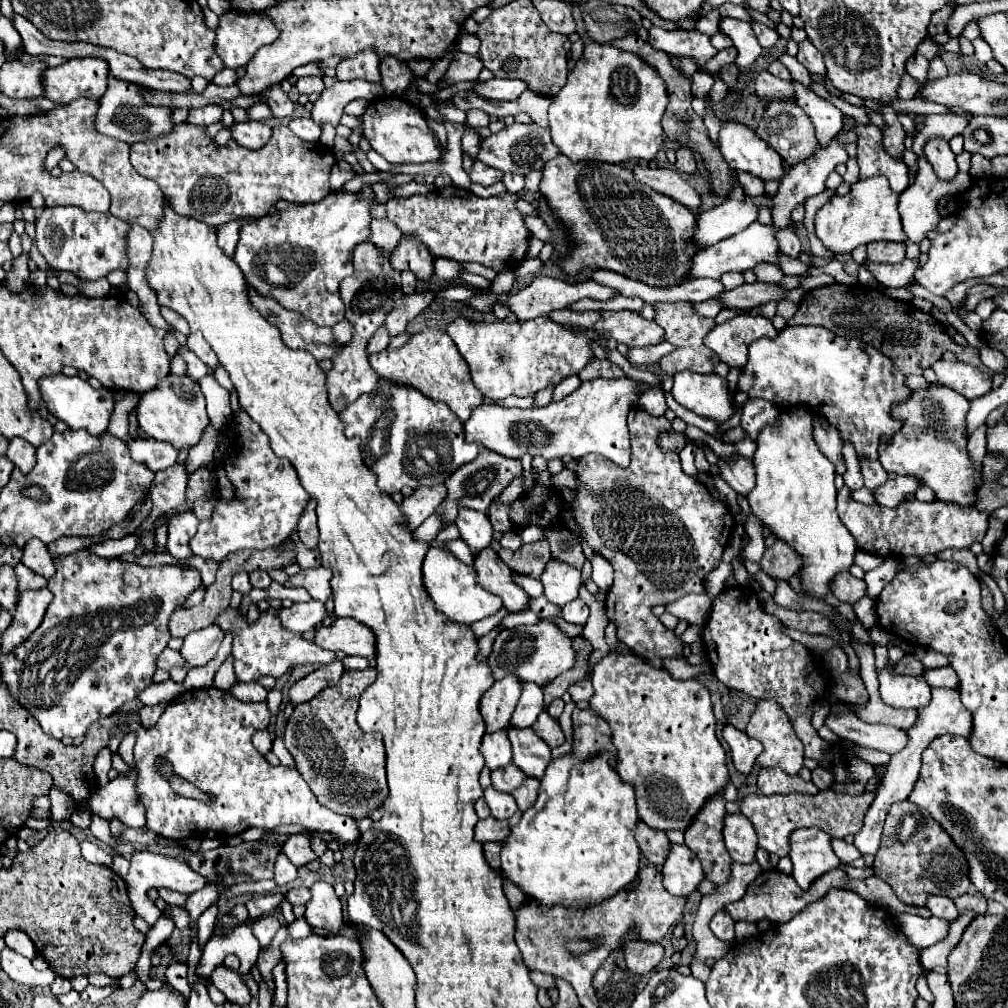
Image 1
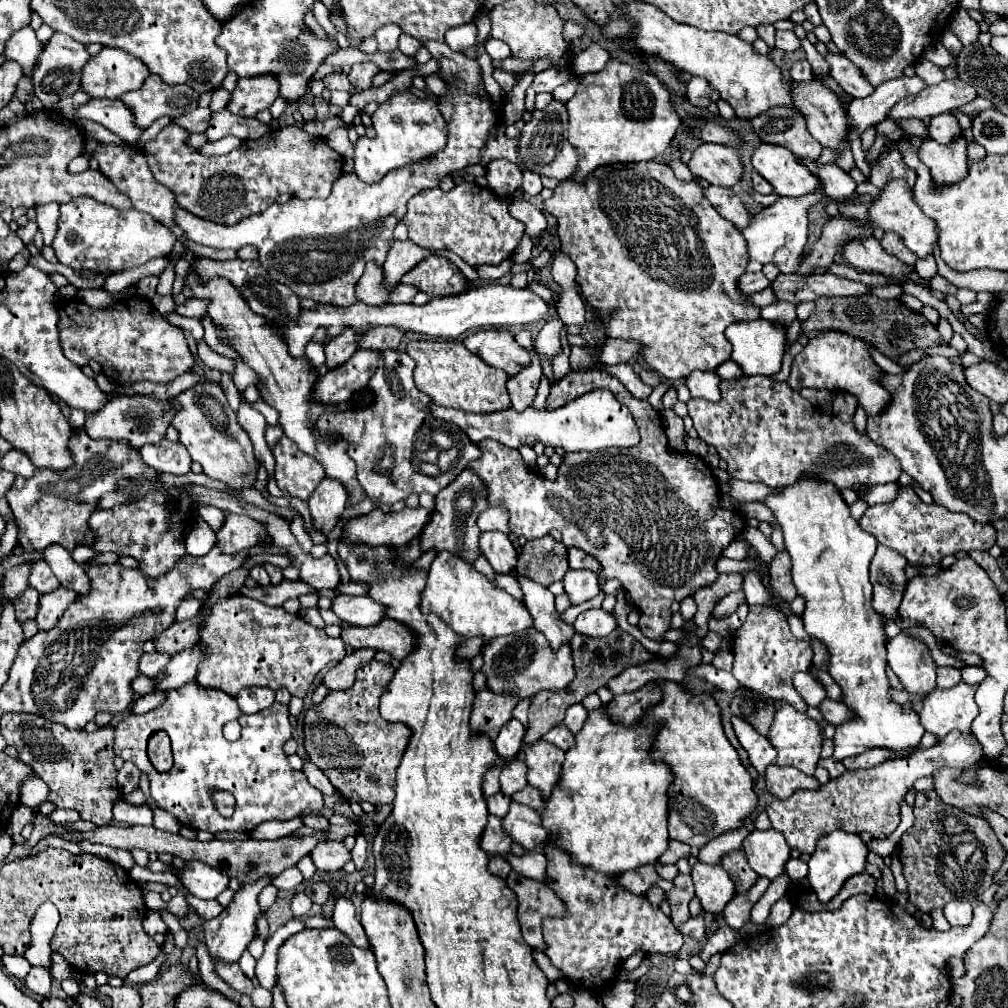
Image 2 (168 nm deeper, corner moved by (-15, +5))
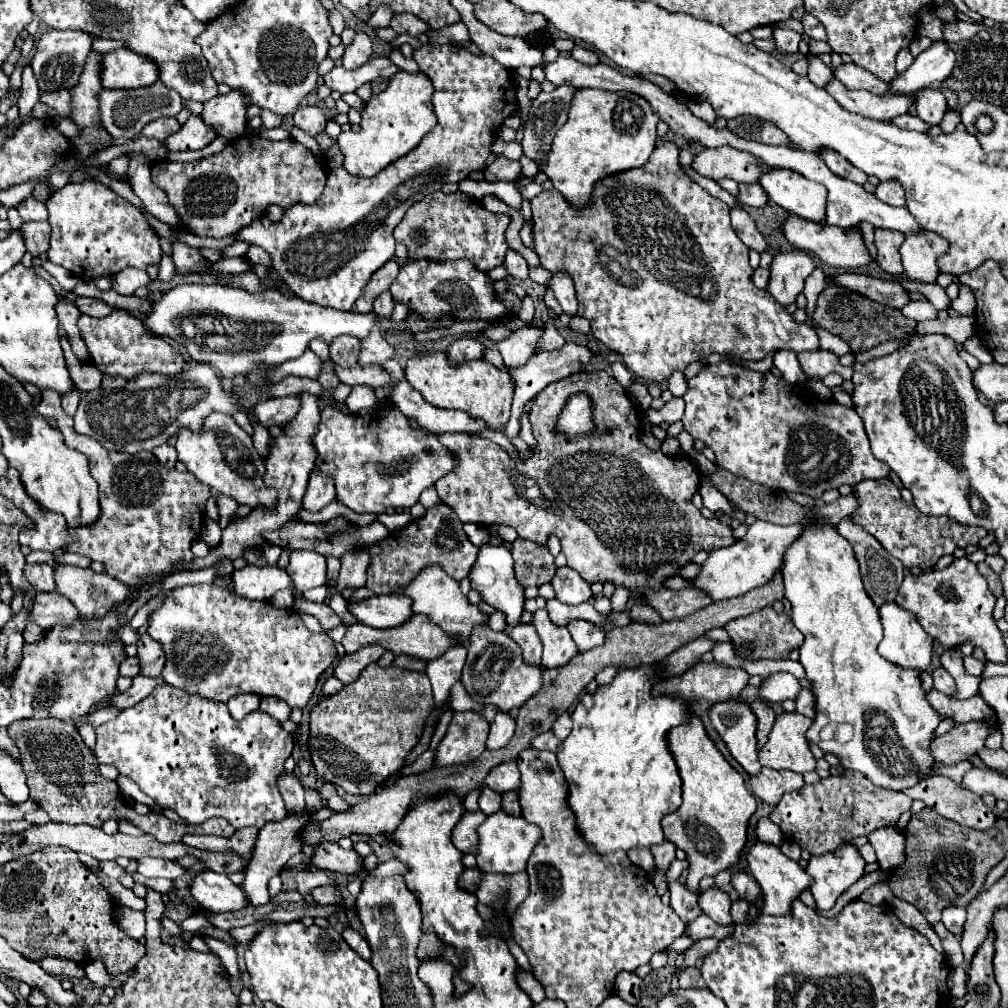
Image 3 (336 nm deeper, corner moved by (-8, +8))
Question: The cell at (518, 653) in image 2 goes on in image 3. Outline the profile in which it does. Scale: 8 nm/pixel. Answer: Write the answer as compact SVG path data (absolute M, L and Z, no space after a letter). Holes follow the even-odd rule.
M476 627L468 643L468 659L462 671L462 685L468 695L480 705L496 705L500 711L508 713L520 707L524 701L534 697L544 683L544 669L540 665L530 665L522 657L522 649L508 635L496 633L488 627Z

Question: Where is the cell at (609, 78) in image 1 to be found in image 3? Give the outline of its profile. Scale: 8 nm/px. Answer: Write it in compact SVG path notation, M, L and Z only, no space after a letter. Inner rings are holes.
M578 89L572 97L568 121L566 125L556 133L552 141L552 153L542 167L542 171L548 175L548 179L554 183L554 187L576 207L584 207L590 199L592 187L598 179L620 173L624 169L640 167L648 161L648 157L654 151L656 143L656 125L660 123L660 117L652 111L648 101L636 93L628 91L602 91L602 89Z

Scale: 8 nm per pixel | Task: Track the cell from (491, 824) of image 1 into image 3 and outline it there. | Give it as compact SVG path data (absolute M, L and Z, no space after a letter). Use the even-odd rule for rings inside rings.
M466 811L464 817L458 821L456 829L452 831L452 843L462 853L476 853L478 851L478 827L486 821L486 815L480 811Z

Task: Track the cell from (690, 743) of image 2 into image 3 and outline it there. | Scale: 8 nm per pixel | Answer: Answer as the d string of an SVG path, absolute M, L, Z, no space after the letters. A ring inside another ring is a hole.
M694 711L688 723L666 733L666 741L682 777L682 805L662 819L662 829L668 841L686 851L690 861L686 889L696 893L704 875L716 875L738 861L746 843L748 819L756 811L756 799L748 791L744 777L724 759L716 743L708 737Z

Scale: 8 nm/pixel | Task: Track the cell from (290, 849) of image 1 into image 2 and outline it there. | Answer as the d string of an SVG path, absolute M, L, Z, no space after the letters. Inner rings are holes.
M323 840L323 844L317 844L317 848L311 852L311 858L317 870L335 872L341 870L347 862L351 862L351 852L345 848L343 842Z

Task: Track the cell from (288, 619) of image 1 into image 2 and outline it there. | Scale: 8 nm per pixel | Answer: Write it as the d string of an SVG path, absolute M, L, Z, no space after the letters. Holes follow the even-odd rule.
M337 596L331 608L343 622L351 626L375 626L385 618L385 606L369 596Z

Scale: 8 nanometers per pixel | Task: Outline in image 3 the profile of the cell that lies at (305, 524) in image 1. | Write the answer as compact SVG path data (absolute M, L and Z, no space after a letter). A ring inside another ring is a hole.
M312 471L302 507L308 511L322 511L334 499L336 499L336 489L332 485L332 477L320 471Z

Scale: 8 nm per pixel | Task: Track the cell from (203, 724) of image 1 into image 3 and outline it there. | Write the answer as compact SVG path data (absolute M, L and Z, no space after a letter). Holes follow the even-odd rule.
M162 685L144 701L124 709L114 721L102 723L96 729L94 755L98 763L114 765L122 775L138 783L162 809L176 811L186 823L200 825L212 817L224 817L236 829L246 825L264 827L270 821L282 821L288 811L278 791L278 779L286 773L284 761L292 755L294 739L282 729L282 723L268 713L256 709L242 721L232 719L228 705L186 693L184 689Z

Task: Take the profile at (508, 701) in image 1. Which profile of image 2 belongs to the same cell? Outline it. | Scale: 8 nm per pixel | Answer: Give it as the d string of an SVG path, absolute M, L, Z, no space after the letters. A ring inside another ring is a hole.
M487 688L481 690L473 702L471 720L469 720L471 730L495 740L501 726L511 720L511 712L513 712L515 704L517 704L515 696L493 694Z

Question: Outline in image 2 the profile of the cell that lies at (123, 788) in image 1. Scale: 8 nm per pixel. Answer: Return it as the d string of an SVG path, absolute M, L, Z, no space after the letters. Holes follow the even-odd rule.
M119 800L113 808L113 818L117 822L125 824L139 824L139 826L149 826L153 822L153 812L143 804L143 806L131 806L125 800Z

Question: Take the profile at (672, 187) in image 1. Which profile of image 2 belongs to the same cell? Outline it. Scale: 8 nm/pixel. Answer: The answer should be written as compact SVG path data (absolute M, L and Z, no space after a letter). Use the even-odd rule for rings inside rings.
M707 186L703 190L703 194L707 196L707 200L717 208L717 212L721 216L725 216L727 220L731 220L739 230L747 228L747 222L751 222L751 216L745 208L745 204L739 200L739 196L731 190L731 188L723 188L723 186Z

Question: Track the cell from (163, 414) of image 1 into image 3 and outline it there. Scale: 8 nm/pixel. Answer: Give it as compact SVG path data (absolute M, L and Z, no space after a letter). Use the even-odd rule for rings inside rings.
M210 413L202 423L200 433L182 427L178 431L176 451L178 459L188 467L190 473L194 473L194 477L200 483L216 489L222 495L234 497L240 505L250 505L250 507L276 505L276 491L266 487L262 481L264 459L254 449L252 437L230 415Z

